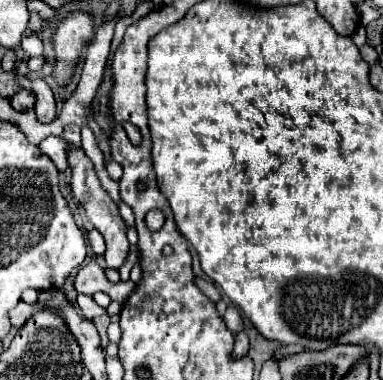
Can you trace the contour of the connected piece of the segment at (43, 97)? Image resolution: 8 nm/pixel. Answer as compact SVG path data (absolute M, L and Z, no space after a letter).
M20 75L20 85L24 89L30 89L36 93L38 101L36 101L36 115L38 115L38 121L42 123L50 123L54 117L56 117L56 105L54 105L54 95L50 91L50 87L46 85L46 81L42 79L26 79L24 75Z

